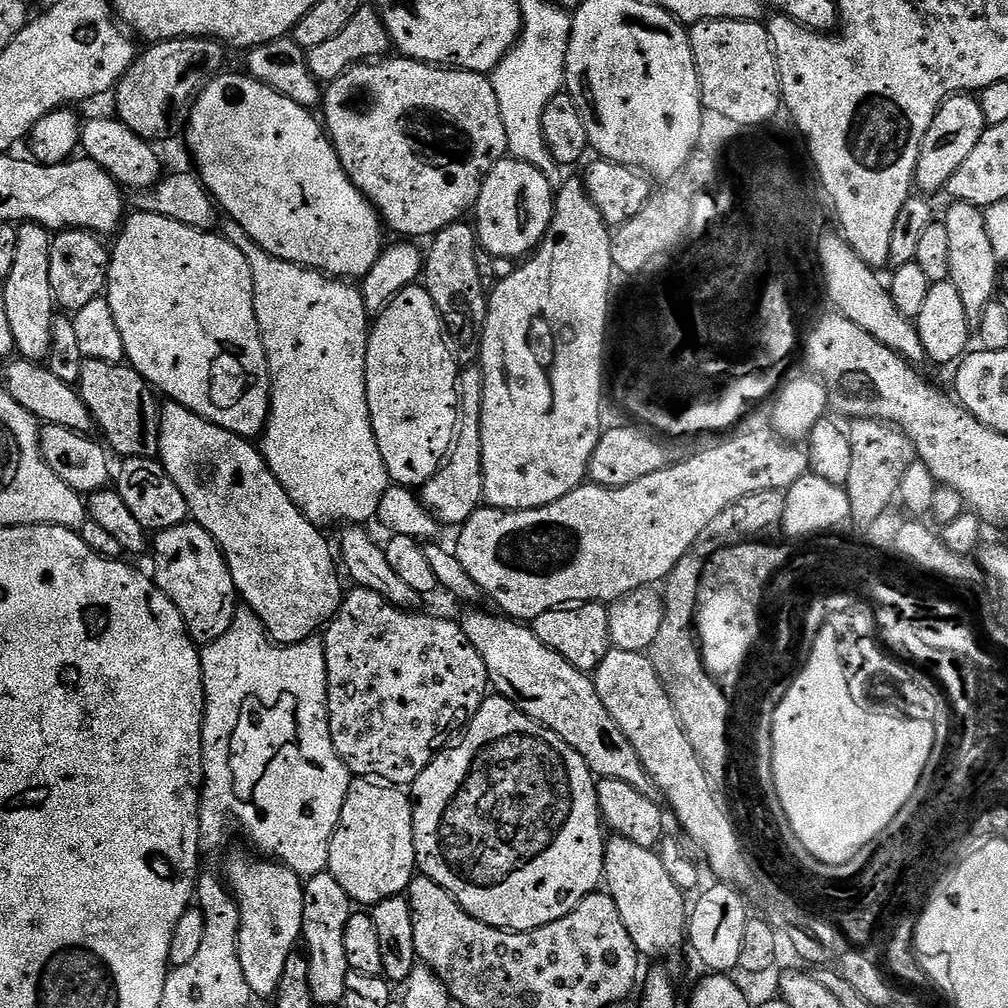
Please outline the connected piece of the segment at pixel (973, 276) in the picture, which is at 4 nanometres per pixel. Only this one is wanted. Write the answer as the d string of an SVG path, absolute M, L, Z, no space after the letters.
M952 202L949 205L948 213L942 217L950 241L948 279L958 289L969 325L976 326L982 318L982 310L986 310L986 306L997 295L1002 264L994 254L994 246L990 246L990 234L986 234L983 211L972 204Z

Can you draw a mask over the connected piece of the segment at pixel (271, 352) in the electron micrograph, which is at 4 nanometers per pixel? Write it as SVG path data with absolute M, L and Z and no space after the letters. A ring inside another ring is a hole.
M225 219L222 224L222 235L227 238L250 262L250 270L254 278L254 310L258 318L260 327L260 337L266 350L268 359L268 373L272 379L272 404L268 408L268 425L264 427L262 433L262 455L264 461L268 463L268 468L278 478L278 482L286 490L286 494L298 505L307 506L312 504L310 519L317 526L324 524L340 524L348 526L364 526L377 515L379 503L382 496L386 494L390 481L388 471L382 462L382 450L378 450L378 442L374 438L374 430L370 422L370 406L366 402L366 350L368 349L368 333L370 331L370 313L366 310L364 299L359 287L355 283L345 282L340 278L333 278L324 275L323 272L315 272L313 268L303 268L301 264L291 264L285 260L279 260L264 252L257 246L238 226L238 222Z

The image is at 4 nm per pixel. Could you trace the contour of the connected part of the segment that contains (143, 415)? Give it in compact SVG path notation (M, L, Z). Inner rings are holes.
M85 360L78 391L90 410L98 432L100 428L99 435L113 453L116 451L120 458L133 456L150 460L159 457L162 404L152 385L141 378L135 368L124 362L111 364L101 360Z

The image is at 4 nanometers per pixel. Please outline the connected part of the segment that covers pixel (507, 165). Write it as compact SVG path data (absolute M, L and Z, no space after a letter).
M505 158L499 160L494 170L484 179L484 185L480 191L480 197L476 200L474 209L474 227L481 249L489 252L489 257L524 258L529 255L543 240L552 221L552 206L554 203L554 190L550 182L534 166L530 166L521 160Z

